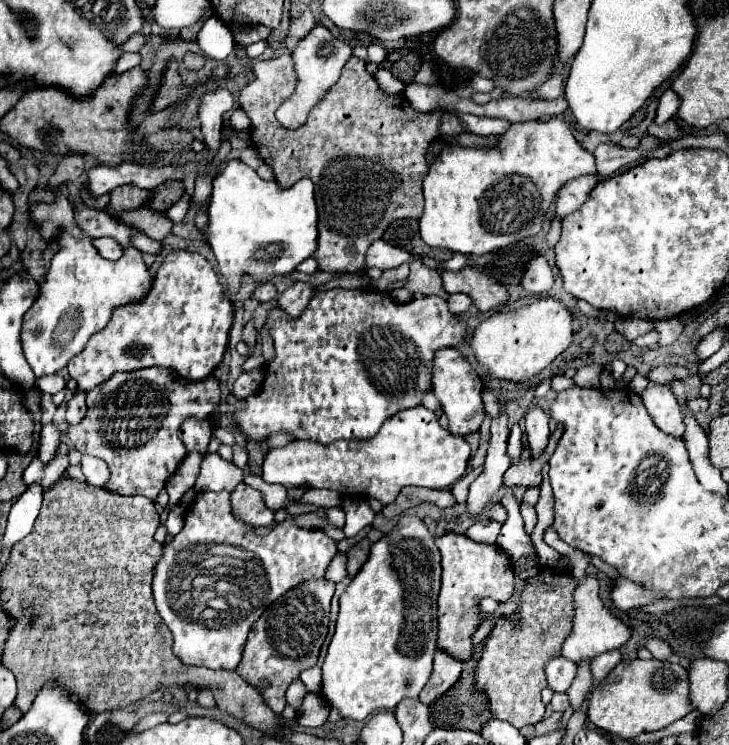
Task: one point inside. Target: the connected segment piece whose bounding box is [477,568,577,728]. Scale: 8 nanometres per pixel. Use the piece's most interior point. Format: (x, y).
(512, 669)

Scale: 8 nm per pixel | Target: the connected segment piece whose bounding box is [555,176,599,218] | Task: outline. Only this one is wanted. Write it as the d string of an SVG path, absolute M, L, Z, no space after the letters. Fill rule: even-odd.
M581 176L581 178L575 178L571 182L567 182L559 196L557 196L557 202L555 202L555 214L559 218L563 218L565 214L573 212L575 208L579 208L591 194L591 190L597 186L599 178L597 176Z

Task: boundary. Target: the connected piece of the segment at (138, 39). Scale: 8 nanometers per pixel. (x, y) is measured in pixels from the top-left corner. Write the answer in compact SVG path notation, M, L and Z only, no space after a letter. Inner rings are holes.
M145 34L131 36L131 38L129 38L129 40L123 44L123 52L139 52L147 40L149 40L149 38L147 38Z

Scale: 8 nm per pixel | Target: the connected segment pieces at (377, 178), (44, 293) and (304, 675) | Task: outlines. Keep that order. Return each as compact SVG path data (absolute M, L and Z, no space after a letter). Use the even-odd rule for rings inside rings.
M281 54L279 58L273 58L273 60L255 60L253 64L253 72L255 72L255 80L249 82L241 94L239 94L239 104L241 108L247 112L247 116L251 118L251 140L259 152L259 156L263 158L265 164L269 164L277 176L277 182L283 186L283 188L289 188L293 182L297 182L299 178L311 178L315 182L315 192L317 192L317 206L319 206L319 248L315 252L315 260L319 262L319 270L323 272L361 272L363 266L365 266L365 254L367 254L367 248L379 240L383 236L383 232L387 230L387 226L397 220L397 218L419 218L423 214L423 192L421 192L421 182L423 182L423 176L429 172L429 164L427 164L427 150L429 150L429 144L433 138L437 136L459 136L463 132L467 132L467 128L461 124L461 120L449 112L417 112L411 108L409 100L405 98L405 94L397 94L397 96L389 96L387 92L383 92L375 78L365 70L365 62L351 56L349 62L345 64L343 72L341 72L341 78L339 82L331 88L329 94L325 94L325 98L309 112L309 118L307 122L297 128L297 130L287 130L283 128L277 118L275 118L275 110L285 102L285 98L289 98L293 92L295 92L295 86L297 86L297 74L293 70L293 58L291 54Z
M69 198L69 202L75 212L75 224L85 234L85 238L79 240L71 234L61 234L57 238L61 250L53 256L51 268L47 270L45 282L39 290L39 298L23 320L23 352L37 378L59 372L63 366L67 366L67 362L85 348L87 340L109 324L117 306L143 300L153 284L141 252L131 242L135 228L117 222L101 210L85 206L81 198ZM101 236L113 236L125 246L125 254L115 262L101 258L93 246L93 240Z
M315 666L315 668L309 668L305 672L301 672L301 682L305 684L307 692L321 692L321 668Z

